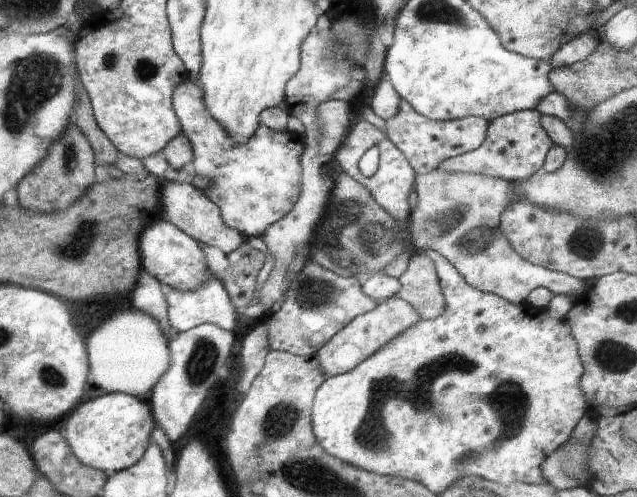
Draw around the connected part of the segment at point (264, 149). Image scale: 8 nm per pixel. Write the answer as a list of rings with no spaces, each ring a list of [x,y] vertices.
[[[190,78],[181,82],[173,90],[171,100],[173,100],[173,110],[179,118],[181,130],[191,142],[193,152],[191,170],[195,175],[209,180],[209,188],[205,188],[203,192],[219,208],[225,226],[234,228],[245,238],[263,236],[267,228],[293,210],[293,204],[299,200],[299,194],[301,194],[301,159],[306,146],[305,135],[289,132],[289,130],[273,132],[264,124],[259,124],[255,134],[245,144],[237,144],[235,140],[229,138],[225,128],[209,114],[203,102],[203,90],[199,84],[191,82]]]

